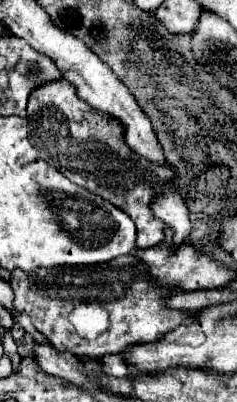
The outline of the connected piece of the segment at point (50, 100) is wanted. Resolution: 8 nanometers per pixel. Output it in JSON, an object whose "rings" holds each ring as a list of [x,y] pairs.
{"rings":[[[68,80],[44,84],[32,92],[28,100],[28,124],[30,142],[42,160],[46,160],[74,184],[106,198],[134,220],[138,248],[152,248],[164,240],[164,224],[150,212],[150,202],[160,192],[166,178],[178,180],[172,166],[170,170],[162,170],[152,162],[134,156],[124,142],[124,128],[120,122],[106,114],[94,112],[84,100],[78,98]]]}

